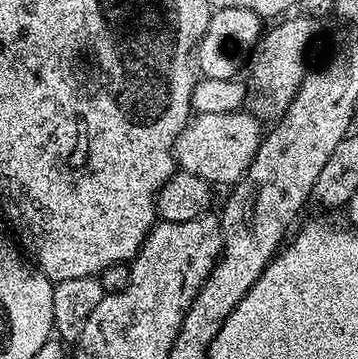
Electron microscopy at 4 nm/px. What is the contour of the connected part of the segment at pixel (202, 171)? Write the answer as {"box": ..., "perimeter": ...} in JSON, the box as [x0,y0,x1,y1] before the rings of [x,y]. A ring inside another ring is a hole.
{"box":[176,111,262,188],"perimeter":[[[243,111],[234,113],[204,113],[195,115],[176,141],[176,164],[210,184],[225,188],[240,181],[250,168],[262,141],[261,123]]]}

